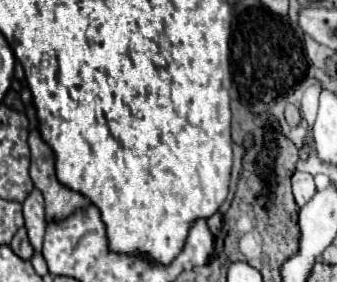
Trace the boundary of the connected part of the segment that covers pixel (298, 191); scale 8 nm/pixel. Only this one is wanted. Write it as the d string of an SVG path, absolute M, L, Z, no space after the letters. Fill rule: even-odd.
M296 172L292 176L292 192L296 198L296 204L302 208L306 202L312 200L312 196L316 194L316 186L314 186L314 178L306 172Z

